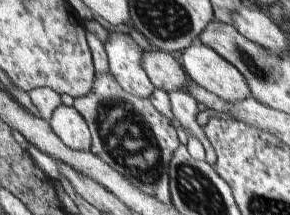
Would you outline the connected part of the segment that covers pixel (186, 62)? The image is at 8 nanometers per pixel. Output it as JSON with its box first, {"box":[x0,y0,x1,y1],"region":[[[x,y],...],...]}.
{"box":[177,38,252,103],"region":[[[199,38],[177,54],[177,58],[189,80],[223,100],[234,103],[251,98],[252,89],[240,69]]]}

